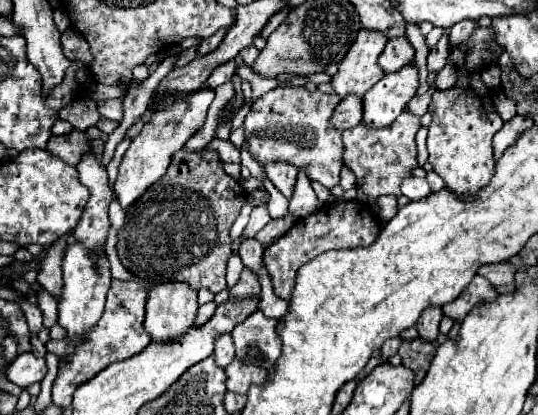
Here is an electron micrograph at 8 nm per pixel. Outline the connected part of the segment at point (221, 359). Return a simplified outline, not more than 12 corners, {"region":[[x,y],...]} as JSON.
{"region":[[230,335],[216,339],[214,359],[226,369],[234,359],[234,343]]}

